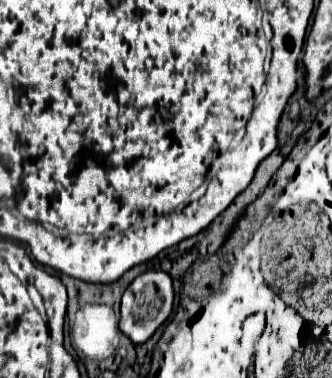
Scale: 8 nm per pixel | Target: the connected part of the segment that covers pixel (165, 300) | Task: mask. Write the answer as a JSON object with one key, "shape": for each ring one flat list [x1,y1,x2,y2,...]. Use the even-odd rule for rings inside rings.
{"shape":[[151,270,141,276,137,276,127,290,123,292,121,300,121,320,119,328,125,332,135,344,143,344,153,336,153,332,167,320,173,308,173,282,171,276,163,270]]}

